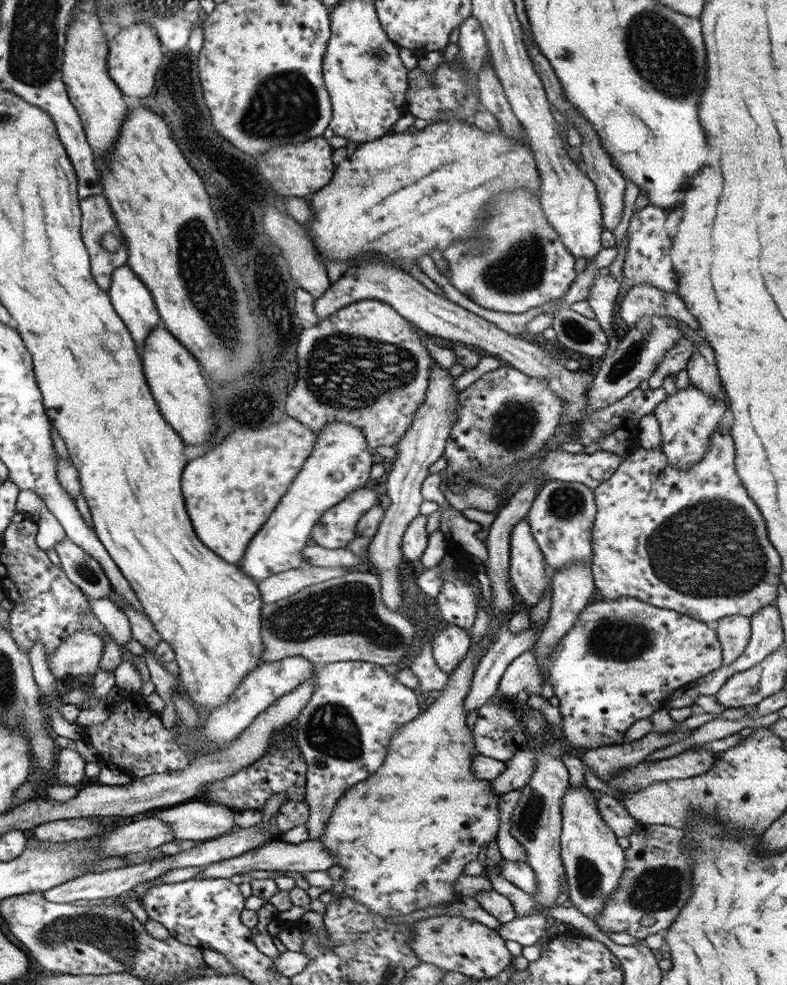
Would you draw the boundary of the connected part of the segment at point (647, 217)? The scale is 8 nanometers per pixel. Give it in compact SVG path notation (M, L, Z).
M645 205L637 209L630 216L626 228L626 252L621 265L622 278L630 286L637 284L651 284L653 288L659 288L663 292L673 292L677 295L677 275L671 265L672 239L663 227L665 224L665 212L659 207Z

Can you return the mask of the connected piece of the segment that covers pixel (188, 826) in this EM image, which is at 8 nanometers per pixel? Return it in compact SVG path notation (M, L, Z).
M198 799L145 813L145 818L153 817L167 823L177 840L200 843L227 834L234 824L233 816L234 812L229 807Z

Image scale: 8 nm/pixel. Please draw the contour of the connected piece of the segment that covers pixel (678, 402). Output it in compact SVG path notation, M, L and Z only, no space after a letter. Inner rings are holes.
M690 383L687 388L667 396L653 408L653 416L657 420L661 437L661 449L667 464L677 470L689 470L703 458L703 452L709 448L709 436L721 424L721 419L728 410L723 400L713 400L711 396L697 391Z

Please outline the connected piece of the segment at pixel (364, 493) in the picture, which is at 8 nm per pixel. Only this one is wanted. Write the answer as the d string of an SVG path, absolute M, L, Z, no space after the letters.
M365 486L349 492L319 516L311 528L310 540L323 548L345 548L357 536L357 519L377 503L375 492Z

